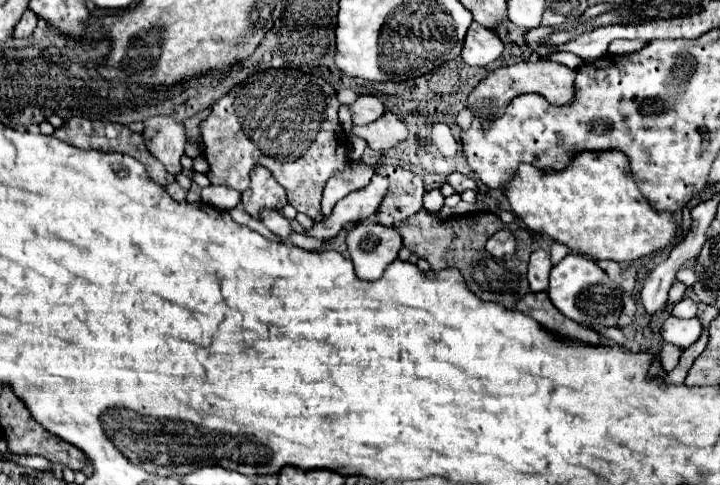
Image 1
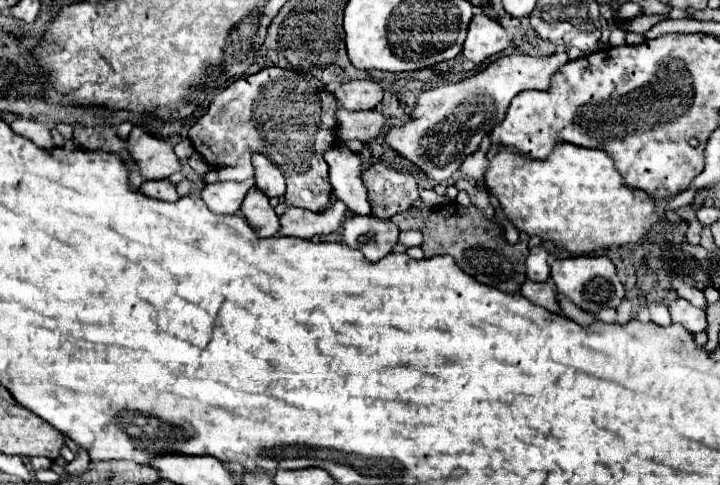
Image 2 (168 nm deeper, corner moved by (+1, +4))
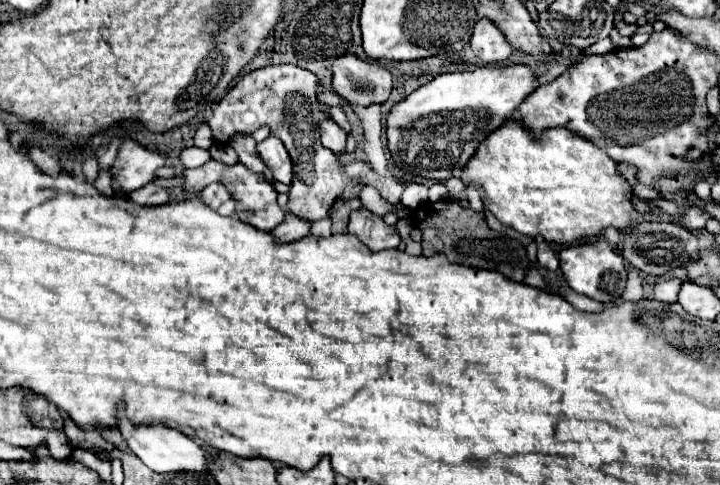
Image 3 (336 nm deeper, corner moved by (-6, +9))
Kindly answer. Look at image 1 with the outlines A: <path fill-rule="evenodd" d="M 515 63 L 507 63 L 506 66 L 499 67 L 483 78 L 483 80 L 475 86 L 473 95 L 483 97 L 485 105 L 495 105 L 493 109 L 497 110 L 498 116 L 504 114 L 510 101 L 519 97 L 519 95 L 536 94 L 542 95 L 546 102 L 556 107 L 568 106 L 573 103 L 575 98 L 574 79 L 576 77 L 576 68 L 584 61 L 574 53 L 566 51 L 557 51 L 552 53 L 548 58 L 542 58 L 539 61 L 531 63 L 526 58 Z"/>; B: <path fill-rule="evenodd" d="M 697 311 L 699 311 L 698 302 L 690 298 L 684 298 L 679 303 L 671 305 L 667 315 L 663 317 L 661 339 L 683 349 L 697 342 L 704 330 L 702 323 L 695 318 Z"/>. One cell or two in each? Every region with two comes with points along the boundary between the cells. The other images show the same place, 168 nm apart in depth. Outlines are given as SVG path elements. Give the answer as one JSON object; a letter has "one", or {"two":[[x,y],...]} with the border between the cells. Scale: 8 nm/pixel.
{"A":{"two":[[548,59],[565,64],[575,70]]},"B":{"two":[[668,313],[682,318],[694,318]]}}

